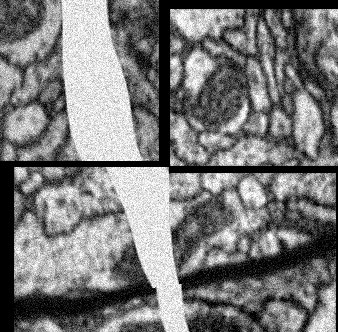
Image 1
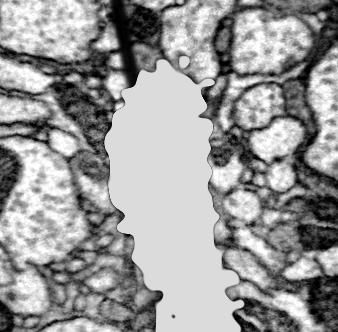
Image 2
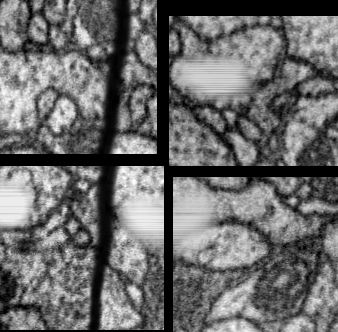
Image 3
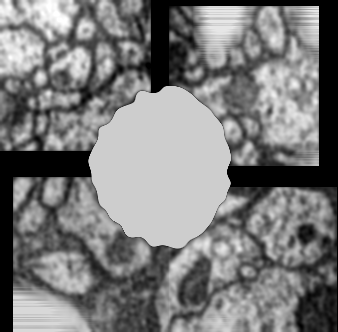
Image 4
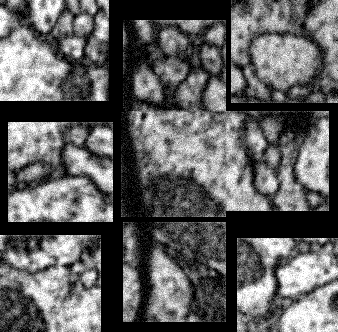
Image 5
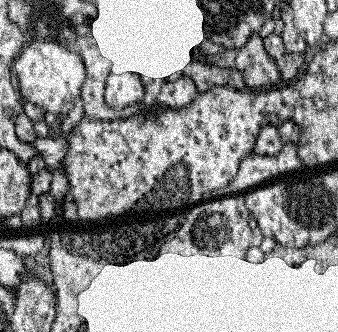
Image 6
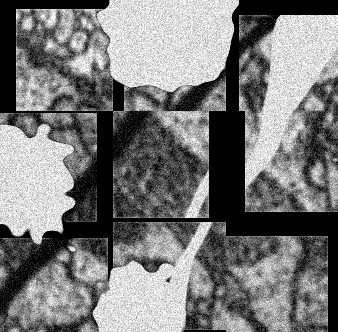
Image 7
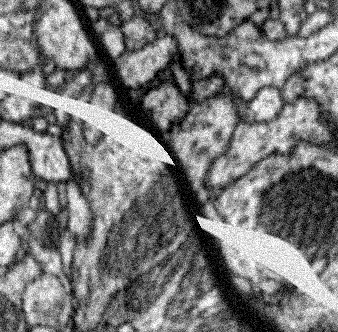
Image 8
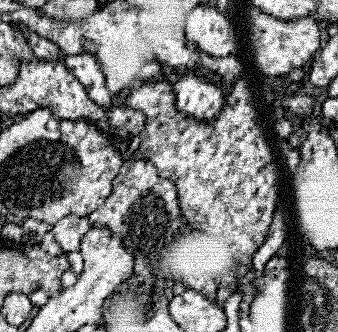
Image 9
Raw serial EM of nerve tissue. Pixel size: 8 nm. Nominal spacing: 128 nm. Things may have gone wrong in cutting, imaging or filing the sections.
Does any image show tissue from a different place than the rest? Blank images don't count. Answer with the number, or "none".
2

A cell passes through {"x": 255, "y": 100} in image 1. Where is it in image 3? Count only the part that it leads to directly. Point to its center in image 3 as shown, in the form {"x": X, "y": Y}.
{"x": 54, "y": 12}

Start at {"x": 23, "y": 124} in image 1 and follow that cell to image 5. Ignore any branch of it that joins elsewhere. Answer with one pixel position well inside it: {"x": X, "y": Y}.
{"x": 221, "y": 104}

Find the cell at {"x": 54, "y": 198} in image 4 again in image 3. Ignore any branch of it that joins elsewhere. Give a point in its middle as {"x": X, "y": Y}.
{"x": 245, "y": 150}

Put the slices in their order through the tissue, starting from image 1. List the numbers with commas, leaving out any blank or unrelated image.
1, 3, 4, 5, 6, 7, 8, 9

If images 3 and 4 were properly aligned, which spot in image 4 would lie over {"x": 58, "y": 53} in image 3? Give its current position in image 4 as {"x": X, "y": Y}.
{"x": 229, "y": 80}

